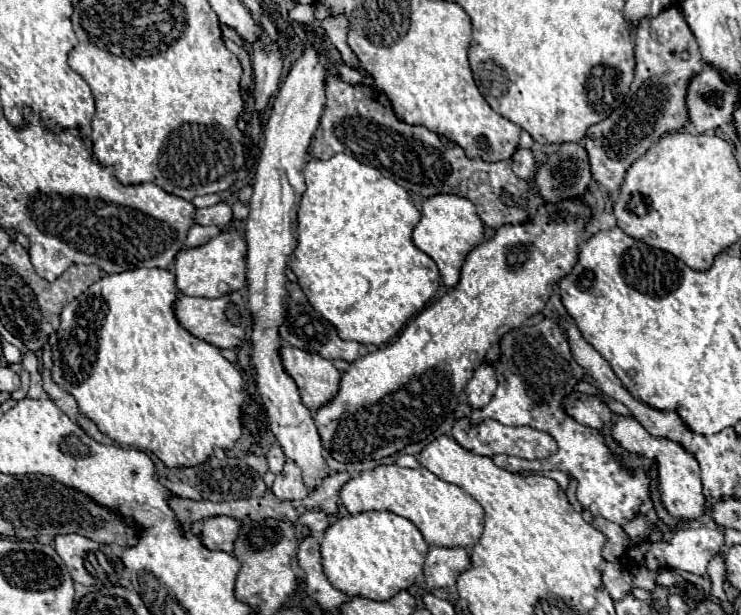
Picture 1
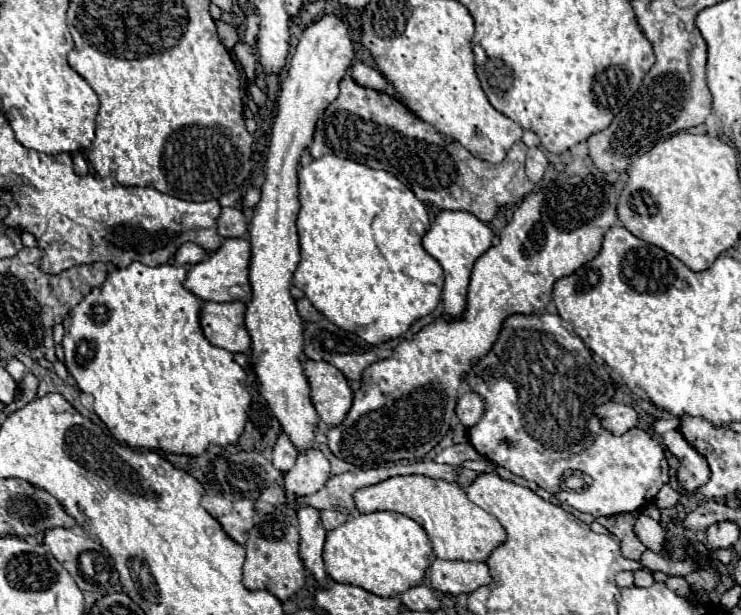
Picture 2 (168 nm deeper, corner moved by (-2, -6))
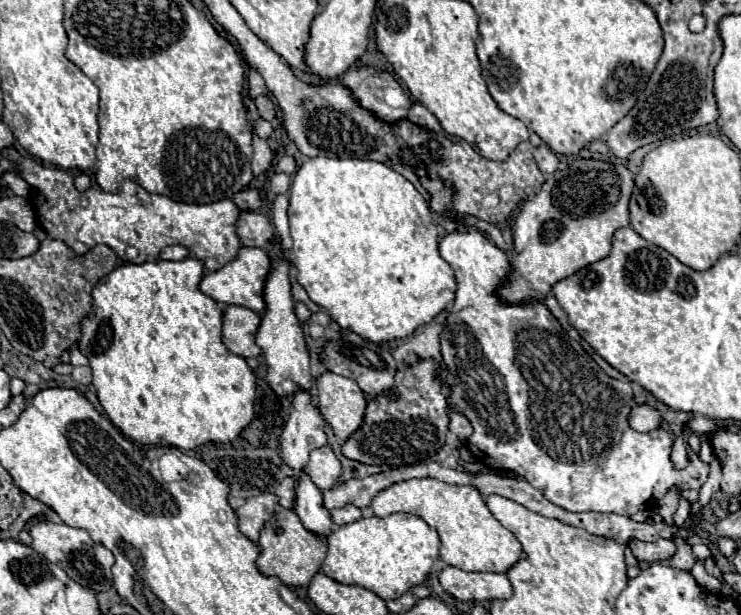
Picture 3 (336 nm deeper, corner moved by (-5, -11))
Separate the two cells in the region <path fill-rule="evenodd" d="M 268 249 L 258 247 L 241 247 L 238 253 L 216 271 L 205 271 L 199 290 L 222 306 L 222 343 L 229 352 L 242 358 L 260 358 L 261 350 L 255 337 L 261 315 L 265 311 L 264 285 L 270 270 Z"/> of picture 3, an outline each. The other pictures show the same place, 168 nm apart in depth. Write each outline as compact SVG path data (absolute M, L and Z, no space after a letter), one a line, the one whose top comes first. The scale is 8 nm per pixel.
M241 247L238 253L216 271L205 271L202 281L199 283L199 290L218 303L218 305L237 305L250 308L262 315L265 311L264 285L266 275L270 270L270 258L268 249L258 247Z
M237 305L222 306L222 343L229 352L242 358L260 358L261 350L255 337L261 315Z

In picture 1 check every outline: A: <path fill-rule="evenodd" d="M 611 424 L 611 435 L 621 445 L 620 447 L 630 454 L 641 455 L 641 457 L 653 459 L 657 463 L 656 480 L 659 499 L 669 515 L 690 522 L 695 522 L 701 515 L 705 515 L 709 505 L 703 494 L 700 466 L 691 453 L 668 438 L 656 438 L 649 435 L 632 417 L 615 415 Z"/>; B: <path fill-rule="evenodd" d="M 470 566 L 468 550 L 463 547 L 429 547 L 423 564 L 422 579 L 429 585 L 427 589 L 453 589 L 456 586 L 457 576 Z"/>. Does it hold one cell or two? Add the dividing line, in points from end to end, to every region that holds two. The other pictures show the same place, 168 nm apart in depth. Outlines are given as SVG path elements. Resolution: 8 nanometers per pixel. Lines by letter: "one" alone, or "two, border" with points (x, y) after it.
A: one
B: one

